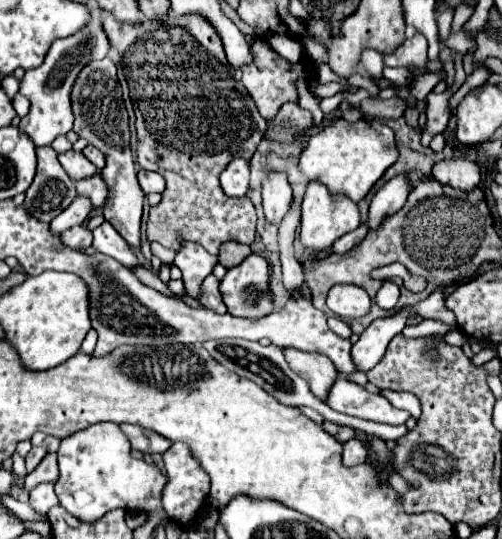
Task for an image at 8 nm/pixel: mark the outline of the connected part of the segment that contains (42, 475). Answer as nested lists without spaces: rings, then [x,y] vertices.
[[[47,453],[45,459],[31,473],[27,473],[27,477],[23,481],[23,489],[25,491],[31,491],[31,489],[35,489],[41,483],[57,481],[57,477],[59,477],[59,471],[57,471],[57,455],[55,453]]]

